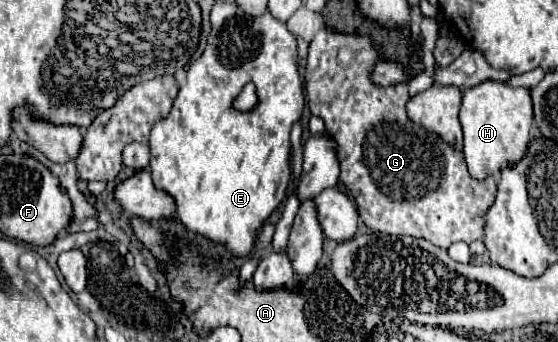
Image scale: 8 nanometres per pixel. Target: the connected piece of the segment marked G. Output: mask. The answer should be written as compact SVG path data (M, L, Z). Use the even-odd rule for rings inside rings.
M326 30L326 68L306 68L304 72L304 80L306 80L306 96L308 96L308 106L310 106L310 112L320 116L324 122L326 122L326 134L330 138L334 138L336 142L336 158L340 162L340 182L344 184L344 188L352 194L352 198L356 200L358 204L358 212L360 212L360 218L364 220L364 224L374 230L374 232L386 232L386 234L400 234L400 236L414 236L414 238L426 238L430 240L432 244L436 246L442 246L442 248L448 248L450 244L454 242L474 242L474 240L480 240L484 236L484 214L488 212L490 204L494 204L494 198L496 198L496 182L492 176L488 176L486 180L474 180L470 178L468 170L466 170L466 162L464 162L464 156L462 152L456 152L452 146L448 146L444 140L440 140L436 134L430 134L426 132L422 126L414 124L408 116L406 116L406 102L408 102L408 84L406 82L400 82L400 84L394 84L394 86L388 86L388 88L380 88L380 86L374 86L370 82L370 70L376 62L378 54L370 42L370 38L366 36L346 36L346 34L336 34L336 32L328 32Z

